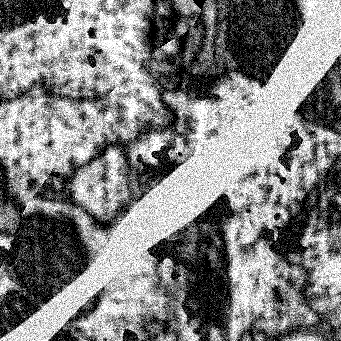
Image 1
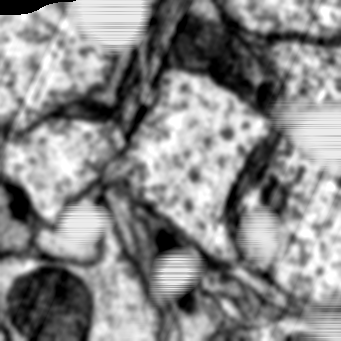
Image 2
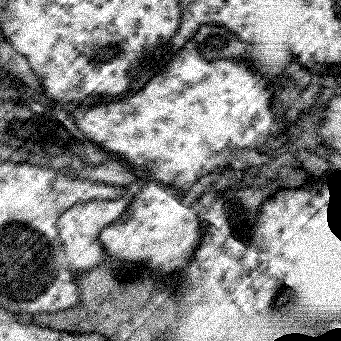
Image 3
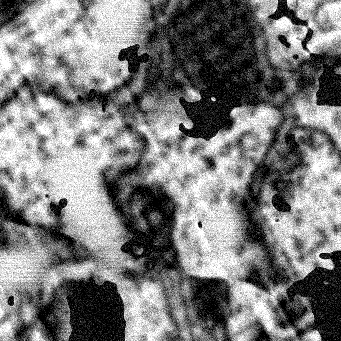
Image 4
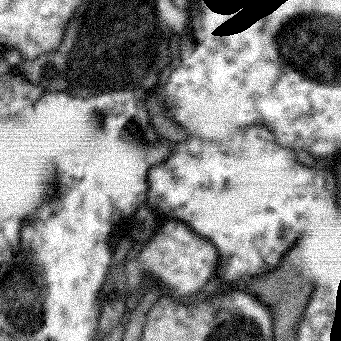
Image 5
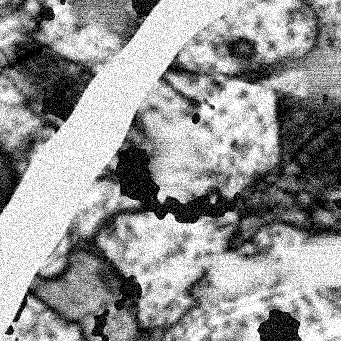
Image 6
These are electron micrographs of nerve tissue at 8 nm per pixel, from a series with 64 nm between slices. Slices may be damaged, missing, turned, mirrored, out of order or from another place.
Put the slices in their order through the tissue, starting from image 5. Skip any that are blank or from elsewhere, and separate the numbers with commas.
5, 4, 1, 6, 2, 3

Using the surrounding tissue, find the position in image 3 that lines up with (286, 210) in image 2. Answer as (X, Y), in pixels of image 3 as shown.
(102, 43)

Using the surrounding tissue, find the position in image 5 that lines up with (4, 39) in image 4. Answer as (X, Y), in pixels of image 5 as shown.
(298, 87)

